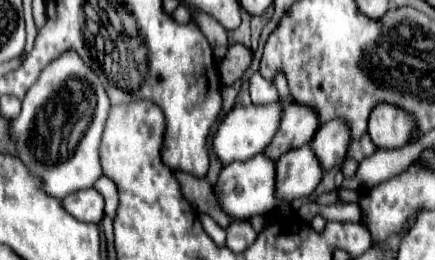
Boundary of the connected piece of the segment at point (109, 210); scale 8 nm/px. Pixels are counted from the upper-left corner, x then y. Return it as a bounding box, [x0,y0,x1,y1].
[94,176,120,220]

